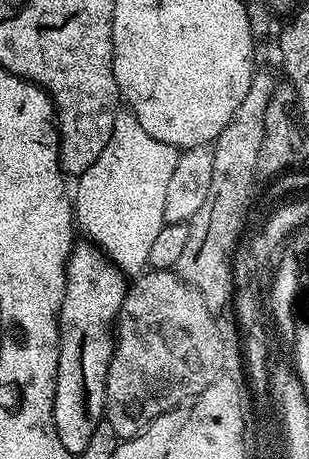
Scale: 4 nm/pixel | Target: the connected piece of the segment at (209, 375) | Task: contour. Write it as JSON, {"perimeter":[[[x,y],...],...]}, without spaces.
{"perimeter":[[[149,269],[136,276],[128,284],[121,312],[117,314],[113,356],[105,378],[104,422],[115,429],[118,440],[134,439],[151,421],[176,409],[185,395],[209,385],[221,367],[221,352],[225,349],[219,331],[210,323],[204,303],[178,282],[174,270]]]}

